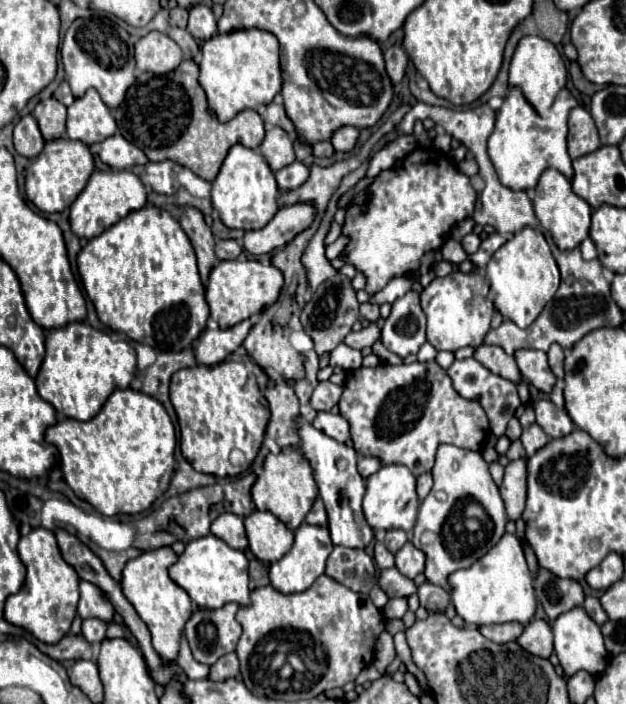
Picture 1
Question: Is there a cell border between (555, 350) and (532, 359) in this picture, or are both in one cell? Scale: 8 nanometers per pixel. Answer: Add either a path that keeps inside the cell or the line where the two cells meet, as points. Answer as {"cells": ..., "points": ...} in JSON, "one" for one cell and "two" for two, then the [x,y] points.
{"cells":"two","points":[[547,353],[549,366],[551,367],[553,374],[555,374],[555,376],[558,378],[558,381]]}

